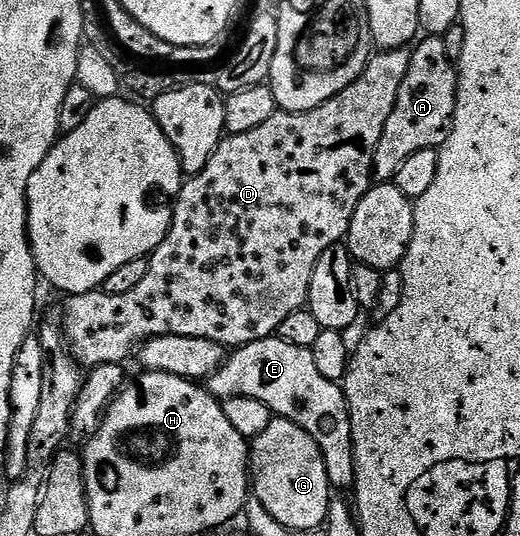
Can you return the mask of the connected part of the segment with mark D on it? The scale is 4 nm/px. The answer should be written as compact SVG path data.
M386 49L377 52L368 60L368 66L334 99L322 103L322 107L314 107L309 113L286 113L277 111L262 123L262 127L254 127L254 131L234 133L225 136L219 147L210 155L210 163L201 173L189 176L176 196L176 204L172 210L172 226L162 239L162 243L152 252L148 262L148 270L142 283L134 287L134 291L126 291L126 295L110 295L103 291L82 293L67 298L62 312L62 328L64 340L73 357L81 366L124 365L127 357L137 352L144 342L151 337L162 335L190 335L190 339L210 339L225 347L249 345L273 336L282 327L282 322L294 311L305 308L308 303L310 279L314 279L314 267L318 267L318 259L330 247L341 244L347 238L348 228L354 219L354 211L358 203L374 184L372 168L374 167L374 151L378 151L378 139L382 139L382 131L386 131L386 119L390 119L390 111L394 111L394 103L398 103L398 91L402 91L402 79L406 79L406 71L410 71L412 49Z

